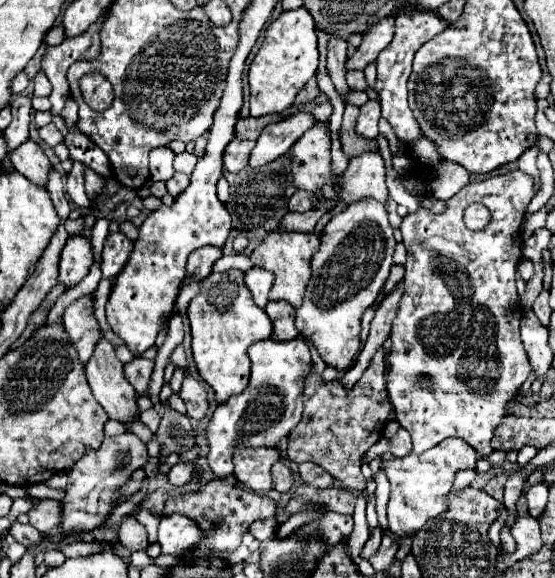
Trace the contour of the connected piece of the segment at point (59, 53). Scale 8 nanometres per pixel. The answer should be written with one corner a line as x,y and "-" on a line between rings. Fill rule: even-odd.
103,16
95,26
89,26
83,34
75,38
65,38
59,46
47,46
45,56
41,60
41,70
53,84
53,92
49,96
51,112
61,116
61,110
70,96
67,83
67,70
77,60
95,60
101,56
101,42
99,42
99,26
103,24

